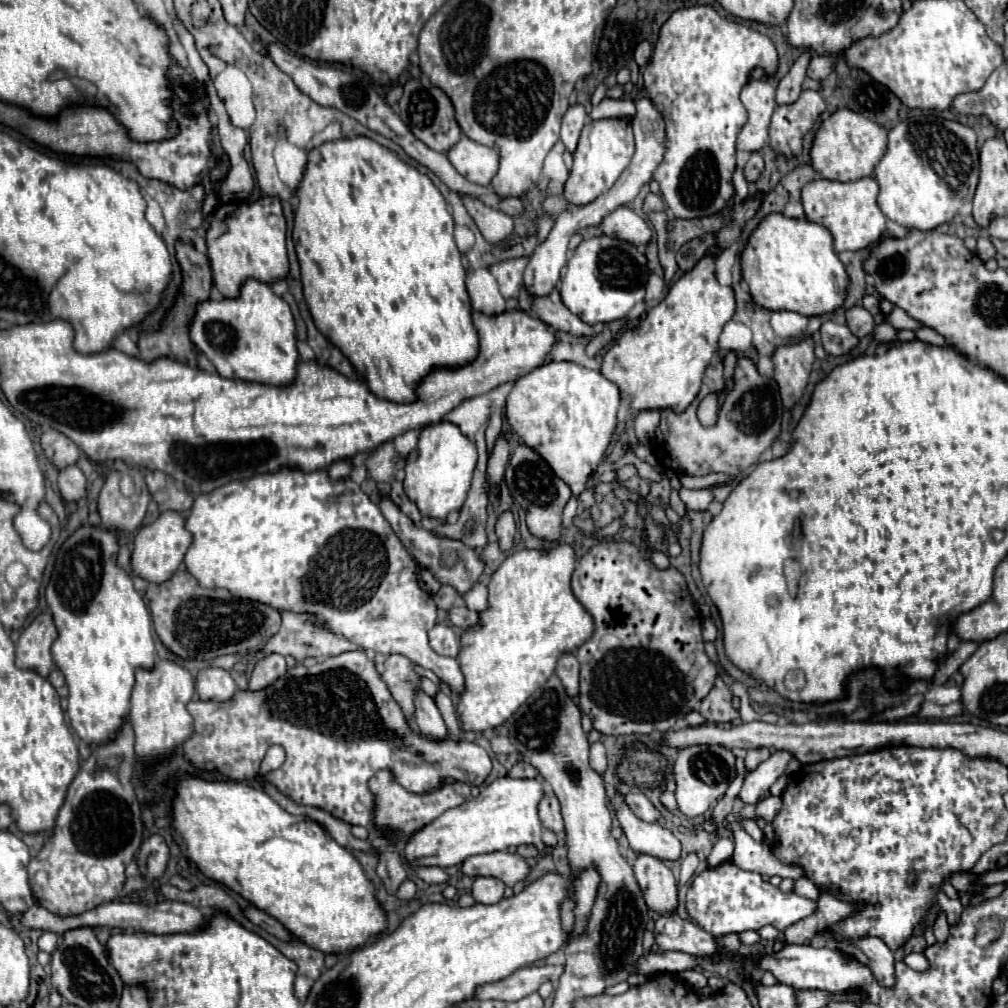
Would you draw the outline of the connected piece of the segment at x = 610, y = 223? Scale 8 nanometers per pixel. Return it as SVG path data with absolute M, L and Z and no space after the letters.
M618 207L600 223L600 229L604 235L628 241L632 245L648 245L652 241L652 229L630 207Z

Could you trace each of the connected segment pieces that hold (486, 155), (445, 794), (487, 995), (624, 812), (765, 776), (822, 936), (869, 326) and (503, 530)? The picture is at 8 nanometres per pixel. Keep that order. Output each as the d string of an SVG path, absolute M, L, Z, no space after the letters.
M462 137L450 151L448 161L452 167L476 185L488 187L498 169L498 153L492 147L484 147L468 137Z
M386 769L378 771L376 775L370 777L368 789L374 795L372 825L376 829L380 829L392 841L392 845L396 845L396 847L404 847L416 831L420 831L424 825L432 823L446 809L462 805L464 801L470 799L470 785L468 783L460 783L460 795L454 795L452 785L444 785L444 787L438 787L438 789L428 791L428 793L410 793L392 777L392 771L386 771Z
M528 965L524 969L516 969L516 973L504 977L504 981L494 981L492 985L480 985L480 989L476 989L476 999L500 999L500 1001L520 1001L526 995L538 991L538 987L544 981L552 981L556 983L560 973L562 973L562 965L554 967L554 965Z
M626 805L622 809L616 809L616 817L634 853L648 853L660 861L680 859L680 841L660 823L644 823Z
M776 751L768 761L760 763L758 769L750 771L744 777L744 785L740 789L740 799L746 805L756 805L762 797L768 795L770 785L786 771L786 765L790 761L790 753L788 751Z
M824 931L812 939L812 945L838 949L838 951L846 951L846 953L854 955L860 963L864 963L864 965L868 965L868 969L872 969L872 975L884 987L892 987L896 983L894 955L878 937L864 937L856 943L850 943L850 941L836 941L828 931Z
M852 307L850 311L846 311L846 325L860 339L872 335L872 331L876 327L872 315L864 307Z
M502 513L496 521L496 535L498 535L498 547L500 551L510 551L514 547L514 535L516 535L516 523L512 513Z

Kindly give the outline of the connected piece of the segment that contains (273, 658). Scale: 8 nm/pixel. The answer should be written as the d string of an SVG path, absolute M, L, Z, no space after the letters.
M266 655L264 659L260 659L252 671L248 689L256 691L256 689L264 689L268 685L272 685L272 681L276 681L276 677L282 677L286 673L286 661L282 655Z

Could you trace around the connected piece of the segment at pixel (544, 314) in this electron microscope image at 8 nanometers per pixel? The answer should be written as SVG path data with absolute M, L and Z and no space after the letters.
M556 289L546 297L534 297L532 309L540 315L542 321L546 321L556 331L564 331L574 337L594 335L594 327L586 325L578 315L570 313L570 309L560 301L560 293Z

